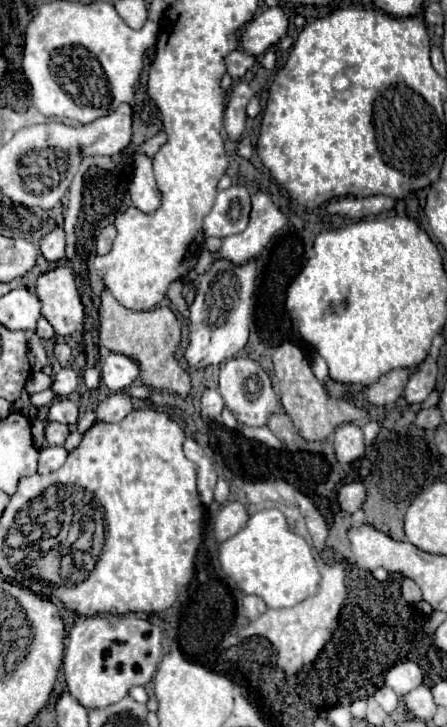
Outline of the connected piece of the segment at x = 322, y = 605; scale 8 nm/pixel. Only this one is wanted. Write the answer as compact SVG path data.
M321 568L321 584L319 584L319 592L315 596L309 596L307 600L299 602L293 608L283 608L283 610L267 610L261 618L257 618L255 622L247 624L241 630L241 638L249 638L249 636L263 636L267 638L275 652L277 652L277 666L283 668L287 674L295 674L301 668L305 668L307 664L311 664L317 654L321 652L321 648L325 646L325 642L331 638L331 634L317 634L319 630L333 630L337 624L337 616L339 610L343 606L345 600L345 570L341 568Z

